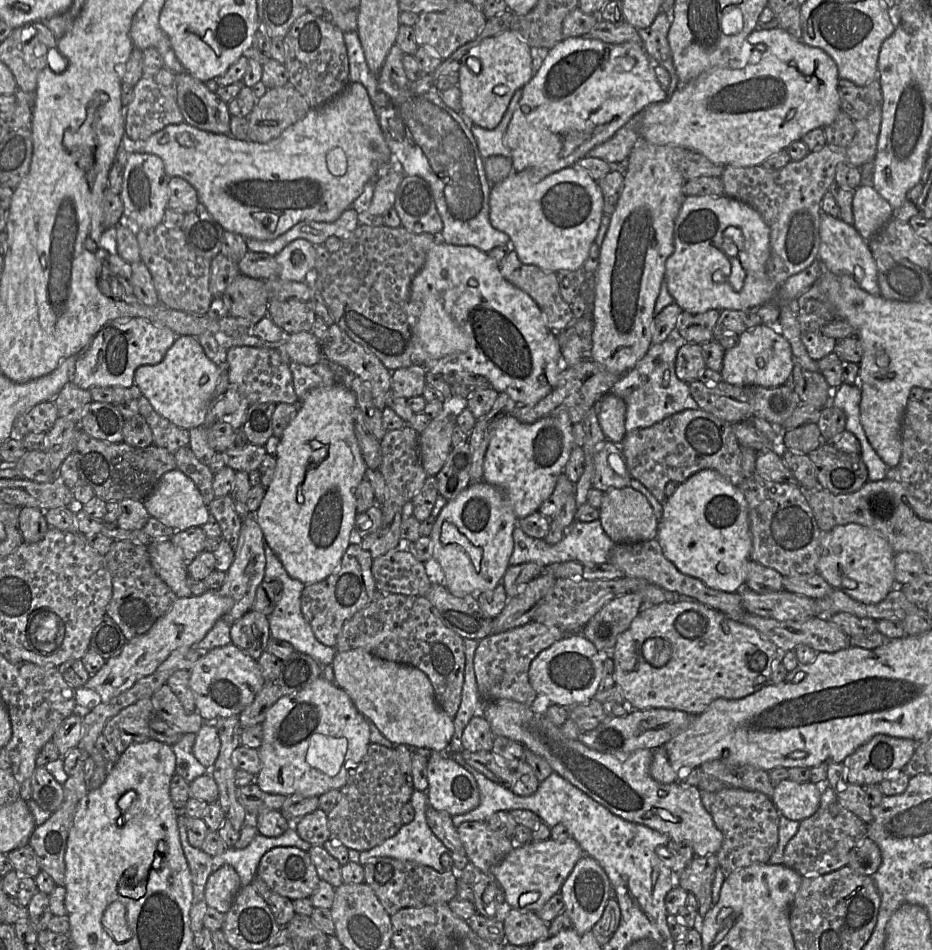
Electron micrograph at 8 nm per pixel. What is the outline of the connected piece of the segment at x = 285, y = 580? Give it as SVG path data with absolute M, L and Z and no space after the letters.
M267 545L265 546L265 557L266 567L264 581L277 582L280 587L279 599L275 608L273 612L267 616L271 638L287 641L296 651L312 656L315 660L324 665L323 677L330 682L336 683L331 663L333 662L337 650L335 647L326 646L317 640L309 622L301 610L301 595L305 584L288 574L277 555Z

